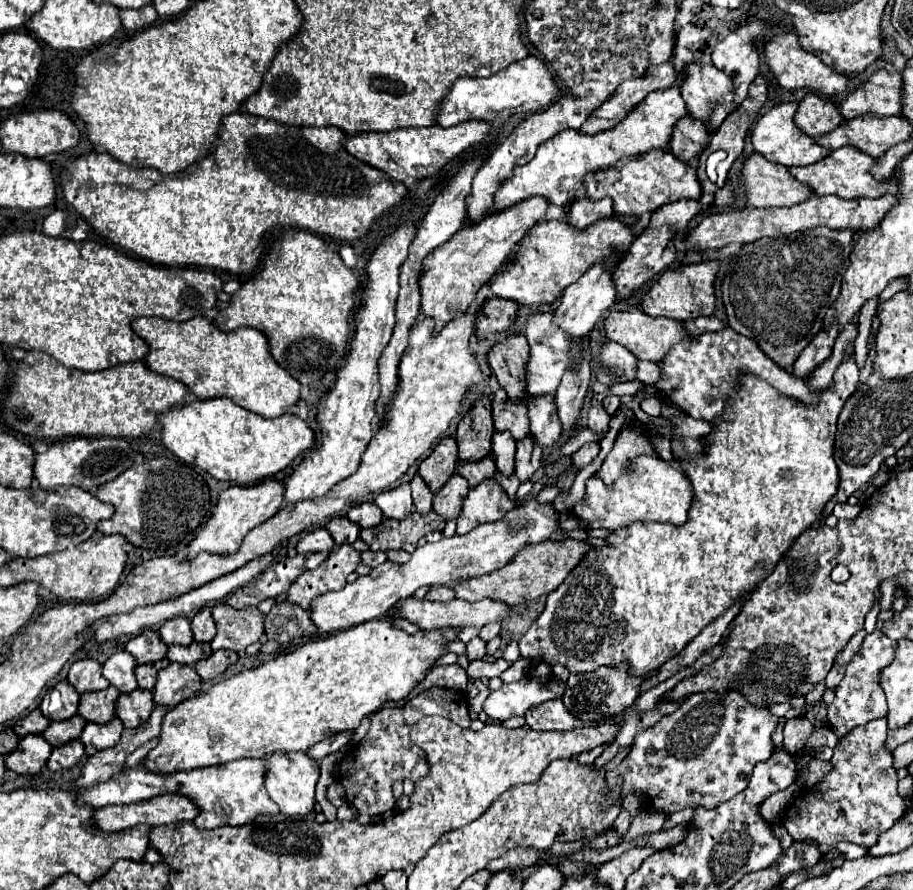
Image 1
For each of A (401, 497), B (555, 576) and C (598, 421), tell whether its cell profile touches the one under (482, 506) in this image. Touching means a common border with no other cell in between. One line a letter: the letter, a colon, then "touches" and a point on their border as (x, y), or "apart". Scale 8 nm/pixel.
A: apart
B: apart
C: apart

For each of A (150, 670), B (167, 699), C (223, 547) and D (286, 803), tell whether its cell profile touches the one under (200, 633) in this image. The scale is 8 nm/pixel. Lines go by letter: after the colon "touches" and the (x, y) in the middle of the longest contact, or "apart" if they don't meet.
A: apart
B: apart
C: apart
D: apart

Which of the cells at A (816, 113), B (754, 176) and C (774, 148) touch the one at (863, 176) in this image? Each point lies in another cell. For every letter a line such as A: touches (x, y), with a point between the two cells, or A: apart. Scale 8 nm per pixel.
A: apart
B: touches (801, 181)
C: touches (812, 163)

